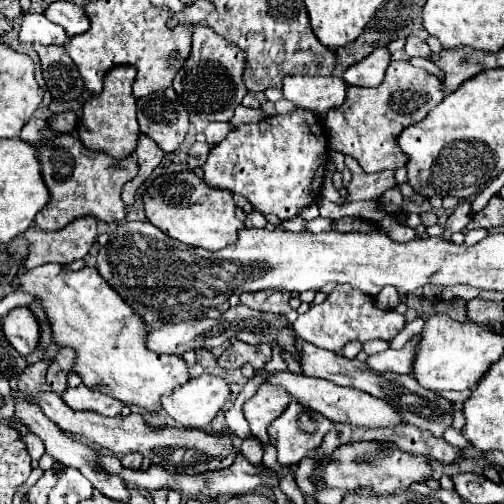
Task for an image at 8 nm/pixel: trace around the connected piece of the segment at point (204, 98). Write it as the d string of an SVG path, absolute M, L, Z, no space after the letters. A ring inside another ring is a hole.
M191 25L191 33L193 33L191 55L177 73L173 89L181 97L181 103L189 113L199 115L205 121L229 121L233 117L235 107L247 93L241 79L245 55L241 51L241 59L237 59L239 49L231 41L217 37L217 33L213 33L213 29L209 29L207 25Z

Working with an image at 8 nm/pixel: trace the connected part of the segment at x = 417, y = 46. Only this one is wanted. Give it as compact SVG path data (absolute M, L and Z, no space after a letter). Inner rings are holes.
M411 35L411 37L407 37L405 53L407 53L409 57L429 57L429 55L431 55L431 49L429 49L429 45L427 45L423 39Z

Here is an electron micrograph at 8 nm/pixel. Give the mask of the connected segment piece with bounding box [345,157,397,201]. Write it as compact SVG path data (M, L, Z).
M345 157L345 165L353 175L351 185L347 187L347 199L359 201L359 199L379 199L387 189L395 187L393 171L381 171L381 173L365 173L361 165L357 165L355 157Z

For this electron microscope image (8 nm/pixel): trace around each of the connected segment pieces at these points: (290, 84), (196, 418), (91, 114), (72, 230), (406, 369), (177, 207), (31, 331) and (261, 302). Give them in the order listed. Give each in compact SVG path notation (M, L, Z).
M283 77L283 97L297 107L325 115L345 99L347 85L339 77Z
M203 373L199 379L191 379L187 381L185 385L177 387L173 391L173 395L169 397L161 397L161 407L167 411L169 417L173 417L179 425L183 427L189 427L189 429L205 429L213 417L223 409L225 401L229 399L229 385L221 379L221 377L215 377L215 375L207 375Z
M117 65L105 75L103 91L91 95L81 109L81 117L77 119L77 137L91 151L105 151L115 159L129 155L137 145L139 125L137 125L137 103L131 93L131 85L135 81L135 69L131 65Z
M79 217L71 221L65 229L45 233L43 229L29 227L25 233L31 249L25 259L25 267L33 269L45 263L67 265L75 259L83 259L97 237L97 219Z
M421 333L413 335L407 345L399 351L393 351L391 347L379 355L371 355L367 359L367 365L375 371L391 371L391 373L411 373L413 369L413 349L417 349L417 341L421 341Z
M191 169L181 173L163 173L155 177L145 189L143 209L147 219L165 235L185 245L203 247L209 251L217 251L231 245L245 221L243 209L235 205L233 195L229 191L217 191L207 187L205 181L199 179Z
M27 307L11 309L5 317L1 317L1 325L3 325L3 333L5 333L7 341L23 357L27 357L37 347L39 325Z
M281 289L245 292L241 295L243 305L249 305L251 309L257 309L257 311L261 312L284 314L289 323L293 323L299 314L290 306L290 299L291 292Z

